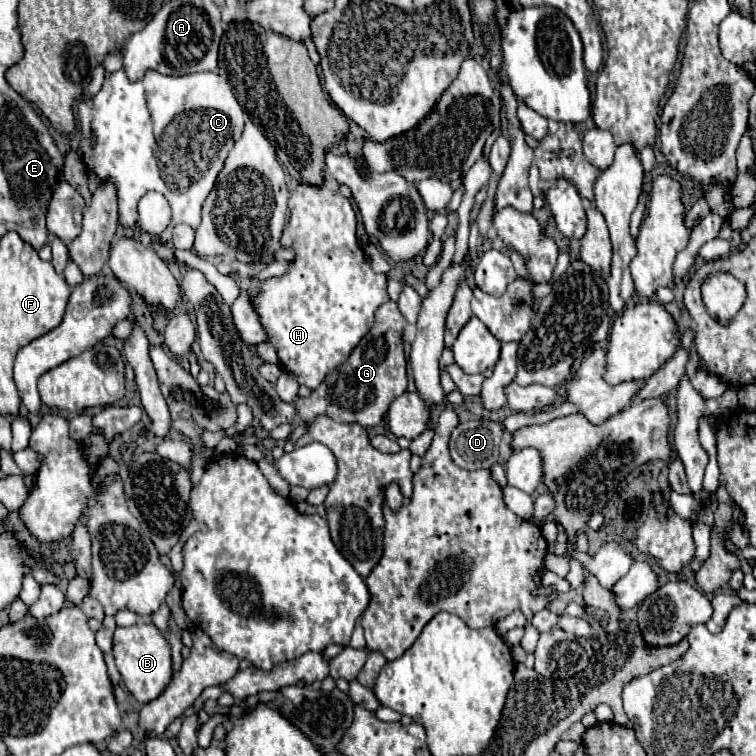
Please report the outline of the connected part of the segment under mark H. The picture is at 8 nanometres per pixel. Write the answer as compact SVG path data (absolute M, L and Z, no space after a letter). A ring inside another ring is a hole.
M326 177L320 185L296 183L290 195L290 215L280 237L284 249L294 249L294 259L288 271L282 277L272 279L254 279L242 277L238 273L230 275L244 293L250 293L250 303L258 313L258 319L268 335L268 343L278 351L278 359L286 371L290 371L300 385L316 389L326 375L340 367L360 343L360 339L374 325L374 311L388 301L386 293L386 275L378 275L370 269L366 255L356 239L356 213L352 203L338 195L338 183L332 177Z

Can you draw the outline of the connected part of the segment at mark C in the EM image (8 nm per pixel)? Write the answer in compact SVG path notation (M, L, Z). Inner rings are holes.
M124 69L106 75L102 89L94 97L82 97L78 103L78 119L80 119L80 149L82 161L90 173L96 173L100 181L112 181L116 187L118 199L118 221L122 227L134 227L138 219L136 205L146 191L162 193L172 207L172 223L164 233L160 233L160 241L168 243L172 239L172 229L178 223L186 223L192 229L200 225L200 209L208 193L212 191L220 169L224 167L224 159L230 147L236 143L238 135L242 135L244 127L244 109L236 101L232 87L226 77L218 73L190 73L190 75L162 75L158 71L146 71L140 81L128 81ZM122 109L148 109L150 119L140 119L128 111L126 115L126 133L128 139L122 137Z

